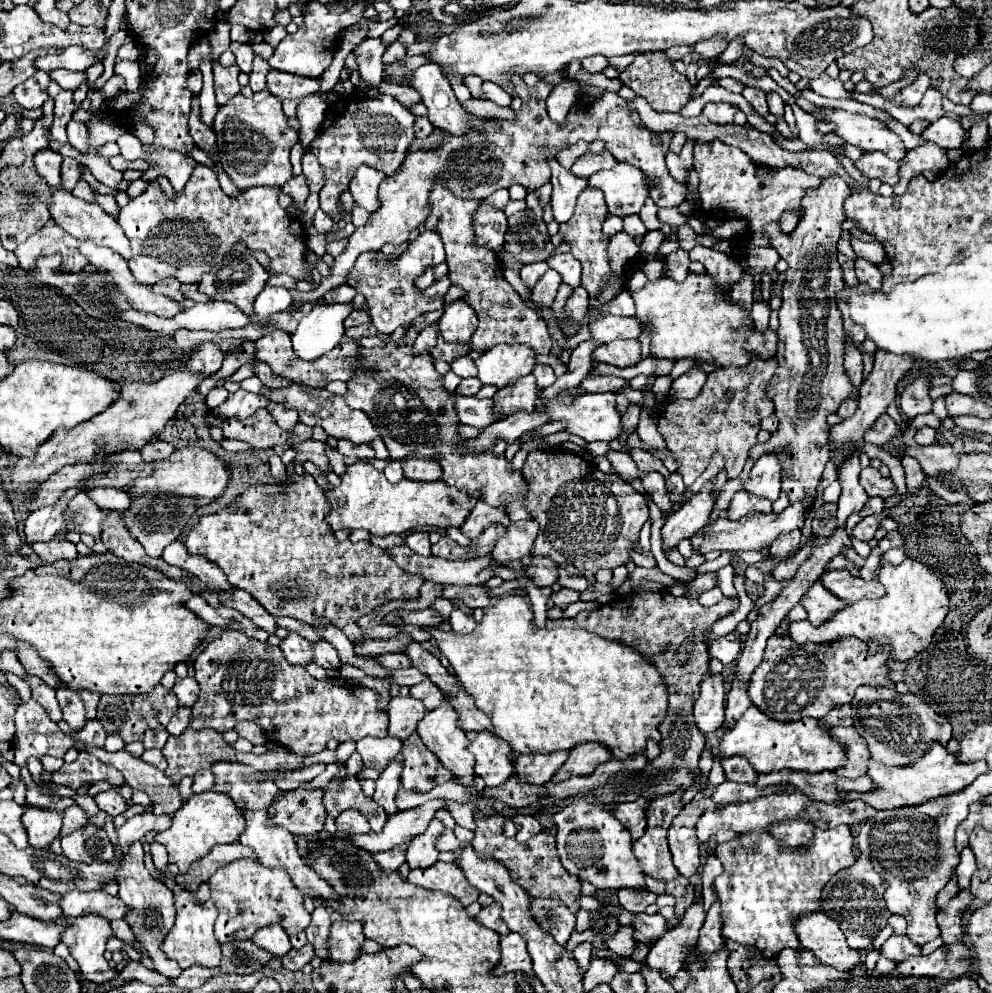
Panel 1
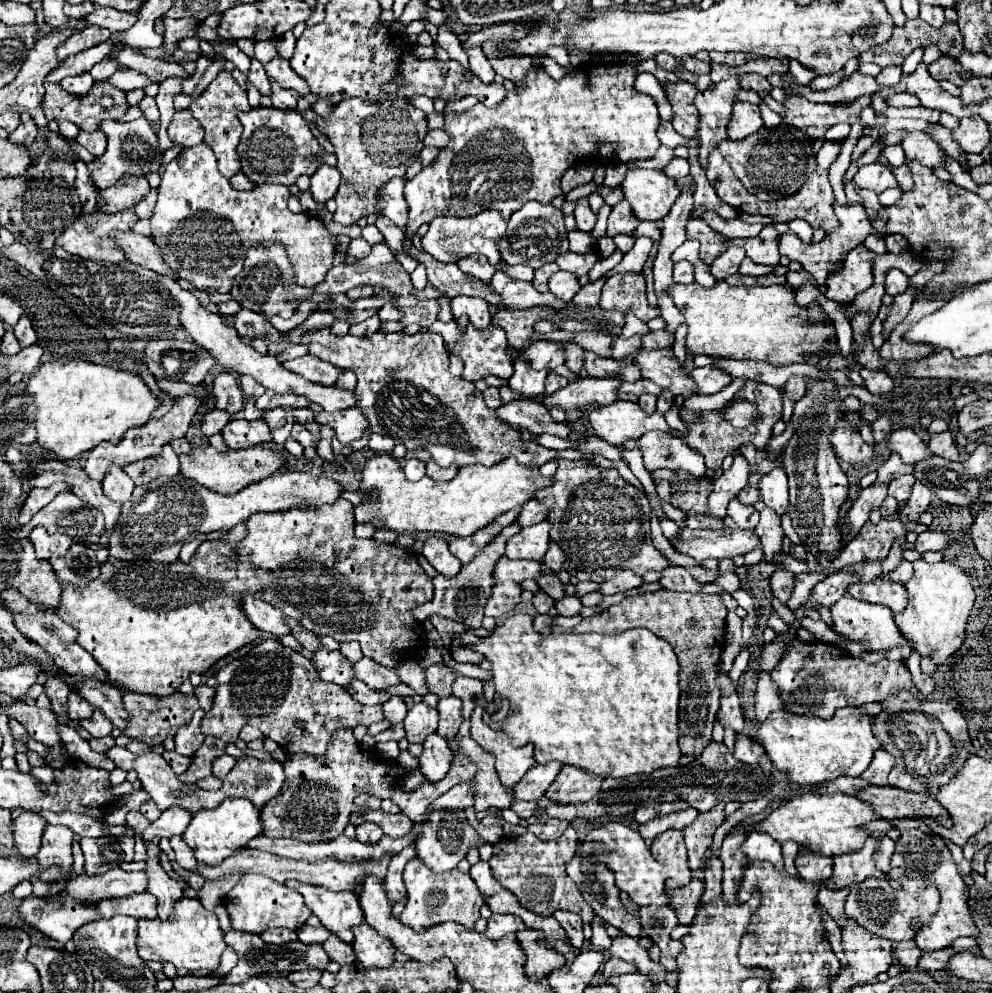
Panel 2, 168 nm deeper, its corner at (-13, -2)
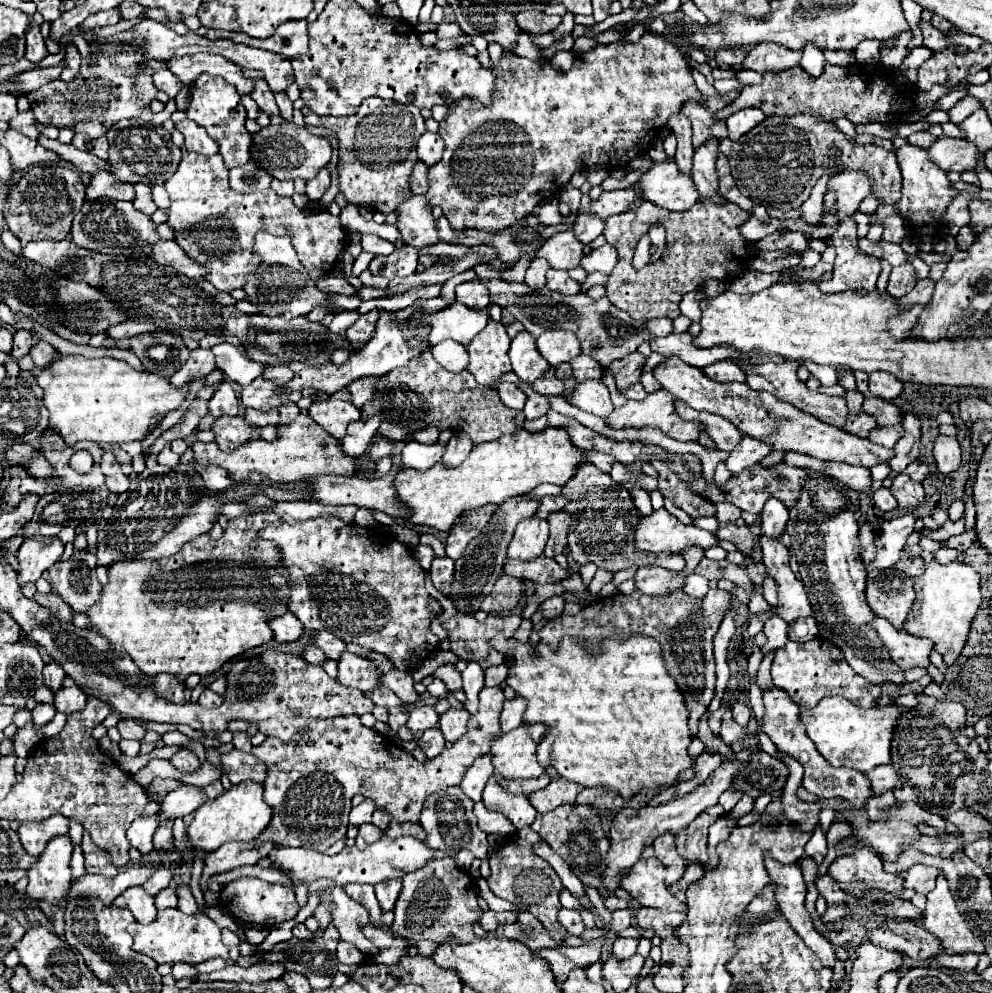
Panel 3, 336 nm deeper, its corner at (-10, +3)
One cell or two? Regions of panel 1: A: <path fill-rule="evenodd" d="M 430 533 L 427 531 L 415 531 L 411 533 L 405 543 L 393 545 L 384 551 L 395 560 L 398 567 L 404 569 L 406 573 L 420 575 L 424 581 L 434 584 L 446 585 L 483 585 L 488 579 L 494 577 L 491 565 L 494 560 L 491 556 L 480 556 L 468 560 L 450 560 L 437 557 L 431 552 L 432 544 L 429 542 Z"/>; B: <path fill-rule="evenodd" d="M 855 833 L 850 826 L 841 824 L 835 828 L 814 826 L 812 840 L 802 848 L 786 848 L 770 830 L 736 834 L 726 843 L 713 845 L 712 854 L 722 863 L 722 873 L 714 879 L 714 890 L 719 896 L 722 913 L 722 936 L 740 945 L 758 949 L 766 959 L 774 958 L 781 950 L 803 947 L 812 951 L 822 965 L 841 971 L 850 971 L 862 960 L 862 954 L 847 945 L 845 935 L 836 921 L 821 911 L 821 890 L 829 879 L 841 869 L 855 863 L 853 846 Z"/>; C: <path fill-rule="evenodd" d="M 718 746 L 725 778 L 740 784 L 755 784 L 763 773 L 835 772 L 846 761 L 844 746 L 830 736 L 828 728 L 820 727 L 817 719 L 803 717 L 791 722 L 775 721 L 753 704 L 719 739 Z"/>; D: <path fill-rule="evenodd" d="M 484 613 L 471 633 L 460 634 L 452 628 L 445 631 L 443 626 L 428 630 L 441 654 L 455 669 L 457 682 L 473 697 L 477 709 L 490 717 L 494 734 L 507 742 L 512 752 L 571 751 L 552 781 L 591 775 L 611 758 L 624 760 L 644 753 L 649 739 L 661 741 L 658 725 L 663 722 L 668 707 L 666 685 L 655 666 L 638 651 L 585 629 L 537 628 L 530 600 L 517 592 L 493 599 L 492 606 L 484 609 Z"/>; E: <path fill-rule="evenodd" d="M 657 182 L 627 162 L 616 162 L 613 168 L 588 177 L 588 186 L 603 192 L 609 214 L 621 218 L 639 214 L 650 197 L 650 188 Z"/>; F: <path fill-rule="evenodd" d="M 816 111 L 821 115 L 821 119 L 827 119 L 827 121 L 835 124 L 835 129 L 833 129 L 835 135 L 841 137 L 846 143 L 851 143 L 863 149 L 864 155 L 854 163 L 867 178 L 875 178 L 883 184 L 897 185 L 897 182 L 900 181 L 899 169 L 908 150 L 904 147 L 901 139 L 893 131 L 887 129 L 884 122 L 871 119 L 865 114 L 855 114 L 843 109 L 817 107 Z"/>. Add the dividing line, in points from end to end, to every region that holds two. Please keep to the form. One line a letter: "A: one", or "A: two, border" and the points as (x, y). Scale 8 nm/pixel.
A: two, border (404, 543), (419, 554), (425, 556), (432, 554)
B: two, border (820, 911), (805, 912), (791, 923), (801, 946)
C: two, border (722, 760), (729, 756), (740, 755), (759, 774)
D: two, border (569, 749), (583, 741), (600, 741), (608, 747), (613, 757)
E: one
F: two, border (865, 152), (877, 150), (886, 156), (901, 160)

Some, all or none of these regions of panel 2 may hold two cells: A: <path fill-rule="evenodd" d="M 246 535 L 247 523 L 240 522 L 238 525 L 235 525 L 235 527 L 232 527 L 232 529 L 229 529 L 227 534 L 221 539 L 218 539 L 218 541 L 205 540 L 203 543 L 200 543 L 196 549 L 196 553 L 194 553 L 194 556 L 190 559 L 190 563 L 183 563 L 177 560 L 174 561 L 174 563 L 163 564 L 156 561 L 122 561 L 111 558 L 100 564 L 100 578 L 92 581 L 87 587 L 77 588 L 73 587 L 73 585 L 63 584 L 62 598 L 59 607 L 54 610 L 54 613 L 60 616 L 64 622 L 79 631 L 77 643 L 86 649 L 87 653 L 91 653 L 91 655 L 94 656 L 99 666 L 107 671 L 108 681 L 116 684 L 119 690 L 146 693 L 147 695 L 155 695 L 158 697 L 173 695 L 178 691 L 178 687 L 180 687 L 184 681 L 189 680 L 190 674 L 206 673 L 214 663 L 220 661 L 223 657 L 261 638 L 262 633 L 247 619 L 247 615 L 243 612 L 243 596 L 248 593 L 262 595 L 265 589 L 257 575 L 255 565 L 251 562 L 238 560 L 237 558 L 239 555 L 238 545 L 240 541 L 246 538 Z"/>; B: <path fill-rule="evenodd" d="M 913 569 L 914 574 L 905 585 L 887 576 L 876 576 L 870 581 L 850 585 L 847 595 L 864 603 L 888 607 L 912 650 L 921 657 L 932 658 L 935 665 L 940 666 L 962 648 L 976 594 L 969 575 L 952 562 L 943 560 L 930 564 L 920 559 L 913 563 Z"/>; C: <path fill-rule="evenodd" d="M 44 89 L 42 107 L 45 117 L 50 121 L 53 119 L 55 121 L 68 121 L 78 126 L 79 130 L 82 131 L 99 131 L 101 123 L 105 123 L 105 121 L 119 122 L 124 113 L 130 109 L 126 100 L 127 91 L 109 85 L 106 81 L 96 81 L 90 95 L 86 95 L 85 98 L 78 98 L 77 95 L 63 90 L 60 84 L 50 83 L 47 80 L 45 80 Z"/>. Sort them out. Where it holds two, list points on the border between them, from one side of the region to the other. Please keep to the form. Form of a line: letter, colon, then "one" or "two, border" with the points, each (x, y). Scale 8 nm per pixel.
A: one
B: two, border (905, 585), (908, 595), (906, 606), (893, 614)
C: one

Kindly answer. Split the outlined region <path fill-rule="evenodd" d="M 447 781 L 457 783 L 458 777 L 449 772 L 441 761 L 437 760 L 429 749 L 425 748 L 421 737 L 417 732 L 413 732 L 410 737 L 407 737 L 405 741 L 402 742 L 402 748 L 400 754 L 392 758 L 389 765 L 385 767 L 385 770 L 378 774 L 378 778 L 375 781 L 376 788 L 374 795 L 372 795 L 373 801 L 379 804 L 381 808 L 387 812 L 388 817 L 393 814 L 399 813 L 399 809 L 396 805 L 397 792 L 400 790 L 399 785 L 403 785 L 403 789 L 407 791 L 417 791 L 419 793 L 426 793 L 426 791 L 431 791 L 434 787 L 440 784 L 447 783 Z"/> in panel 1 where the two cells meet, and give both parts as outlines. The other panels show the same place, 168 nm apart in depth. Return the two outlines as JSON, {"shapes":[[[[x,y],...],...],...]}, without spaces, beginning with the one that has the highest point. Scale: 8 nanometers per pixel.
{"shapes":[[[[413,732],[402,742],[400,755],[403,764],[400,785],[407,791],[426,793],[447,781],[459,781],[458,777],[452,775],[441,761],[425,748],[417,732]]],[[[398,754],[398,756],[392,758],[385,770],[378,774],[375,781],[376,788],[374,795],[372,795],[373,801],[387,812],[388,817],[400,811],[396,805],[395,795],[400,790],[402,769],[402,755]]]]}

